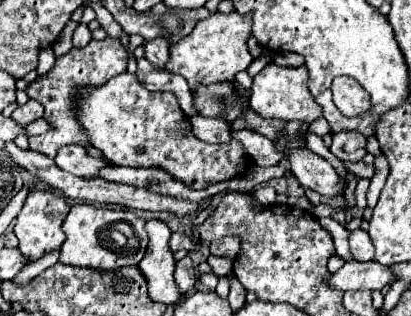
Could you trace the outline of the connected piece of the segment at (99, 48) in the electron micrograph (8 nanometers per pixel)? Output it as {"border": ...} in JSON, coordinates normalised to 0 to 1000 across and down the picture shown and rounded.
{"border":[[[265,114],[246,133],[221,127],[221,139],[207,146],[207,152],[173,152],[163,171],[144,177],[134,215],[119,222],[114,234],[95,241],[90,253],[80,253],[61,285],[71,297],[71,310],[105,329],[105,342],[109,342],[105,373],[124,399],[124,411],[100,424],[100,430],[71,430],[71,468],[105,481],[124,500],[134,500],[139,481],[153,462],[168,462],[168,456],[192,456],[192,462],[221,468],[221,437],[187,373],[187,310],[182,310],[178,291],[251,272],[275,241],[299,234],[309,222],[309,196],[314,196],[309,158],[294,146],[290,127],[265,120]]]}

